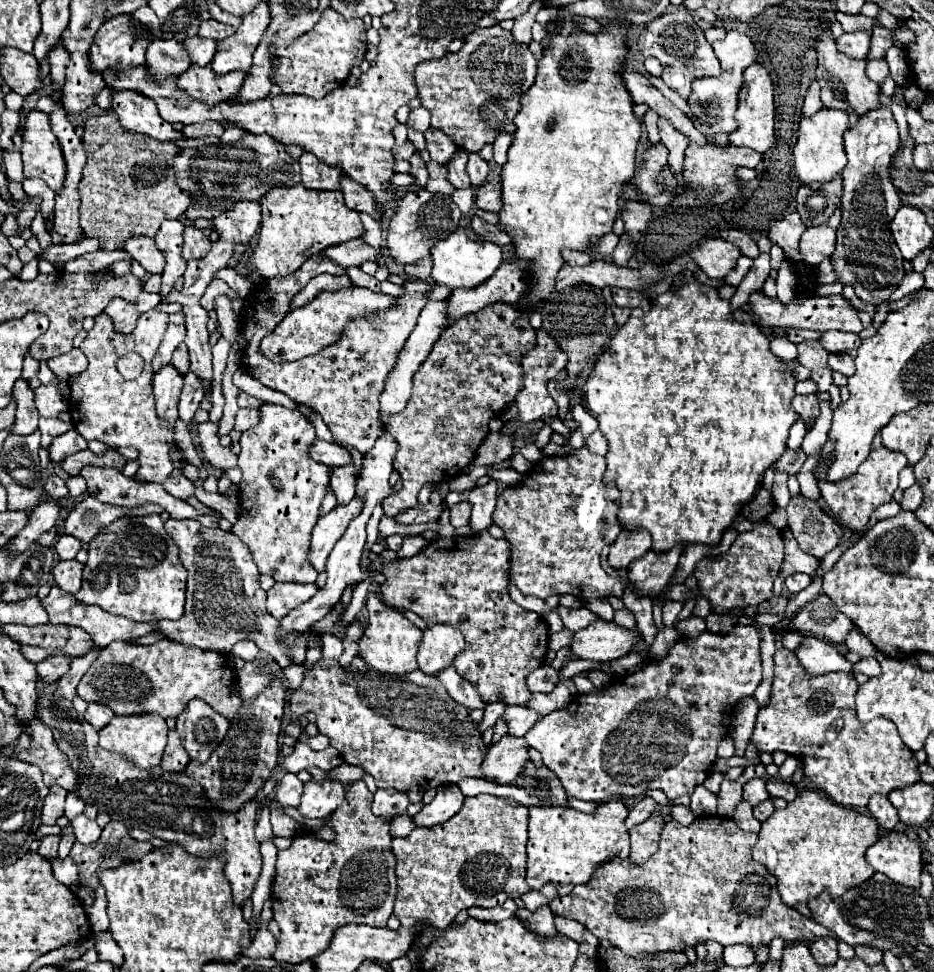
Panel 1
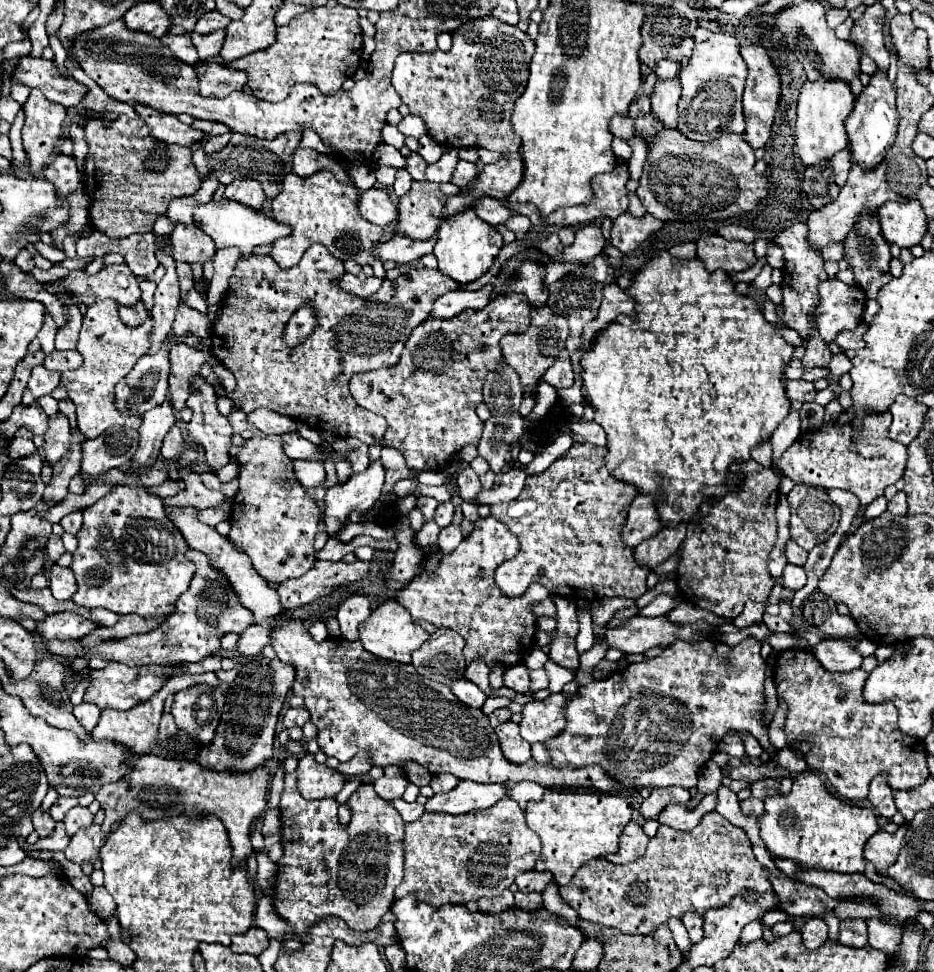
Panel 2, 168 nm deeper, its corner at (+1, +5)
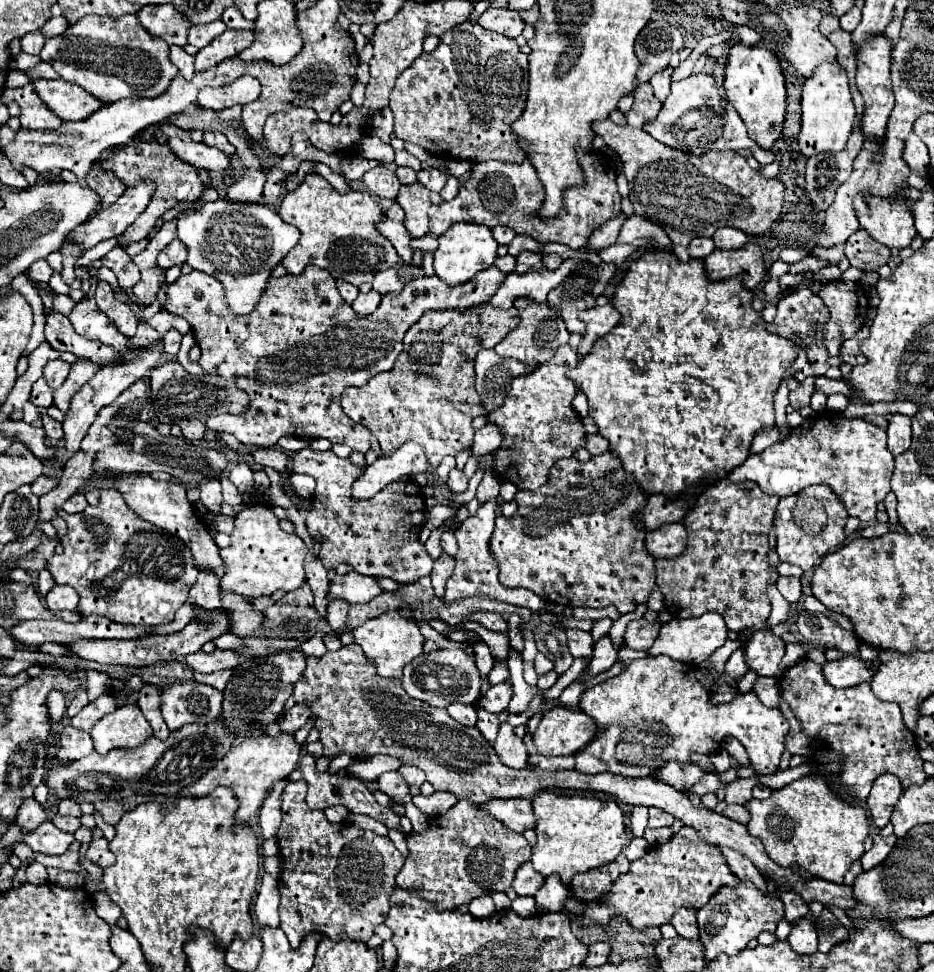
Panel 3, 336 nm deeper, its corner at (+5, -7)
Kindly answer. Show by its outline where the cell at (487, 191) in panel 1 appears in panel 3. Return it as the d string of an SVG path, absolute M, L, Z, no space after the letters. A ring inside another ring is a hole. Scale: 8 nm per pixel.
M495 226L493 228L493 236L499 244L509 244L515 238L515 232L509 230L509 226Z

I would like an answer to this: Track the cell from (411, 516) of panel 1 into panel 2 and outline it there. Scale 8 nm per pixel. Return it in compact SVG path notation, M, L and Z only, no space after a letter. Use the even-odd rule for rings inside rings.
M441 502L441 504L437 506L437 510L435 510L435 522L437 522L439 528L445 528L445 526L451 522L453 510L455 510L453 502Z

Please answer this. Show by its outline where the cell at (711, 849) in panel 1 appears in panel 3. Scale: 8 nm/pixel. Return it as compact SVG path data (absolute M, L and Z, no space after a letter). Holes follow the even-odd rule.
M683 826L669 842L653 846L645 856L631 862L629 872L613 884L613 890L605 894L601 902L585 904L577 898L569 898L565 908L573 914L585 914L599 926L607 926L615 914L625 914L633 928L643 930L647 926L667 924L681 906L705 906L705 902L709 902L723 884L737 884L737 876L729 870L725 858L717 848L713 848L713 844L701 842L693 828Z

